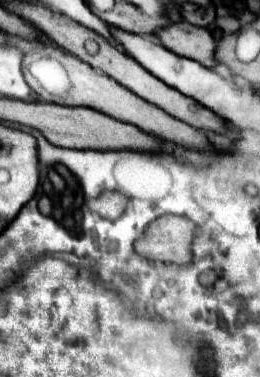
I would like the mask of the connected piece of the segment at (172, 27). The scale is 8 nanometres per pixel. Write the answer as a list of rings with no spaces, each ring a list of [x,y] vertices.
[[[183,20],[177,24],[167,24],[165,28],[159,28],[155,32],[155,38],[161,42],[161,46],[169,48],[179,56],[193,58],[205,68],[215,66],[215,60],[213,60],[215,40],[207,28],[199,28]]]

